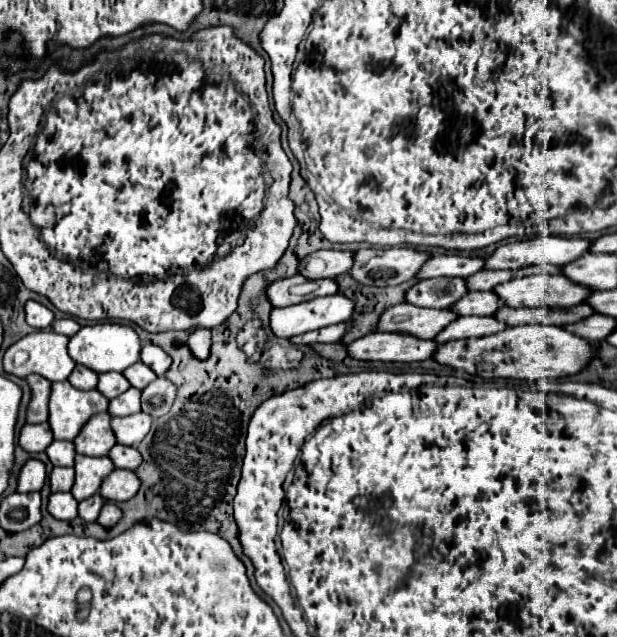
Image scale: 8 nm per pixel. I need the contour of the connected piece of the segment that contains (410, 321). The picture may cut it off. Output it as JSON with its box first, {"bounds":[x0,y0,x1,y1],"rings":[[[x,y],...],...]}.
{"bounds":[373,302,457,340],"rings":[[[401,302],[387,308],[379,316],[373,332],[399,332],[421,340],[433,340],[437,332],[455,318],[457,316],[451,310],[435,312],[435,308],[411,308],[409,304]]]}

